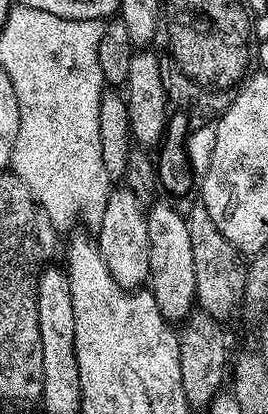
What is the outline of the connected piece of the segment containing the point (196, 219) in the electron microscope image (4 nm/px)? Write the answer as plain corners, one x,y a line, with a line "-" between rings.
200,202
194,203
194,208
187,212
185,221
187,222
187,231
189,231
191,237
191,251
195,262
196,303
202,311
211,314
216,320
224,321
225,316
231,315
233,311
236,313
240,309
241,299
245,297
246,257
237,252
235,246
231,246
231,242
227,242
227,238
223,238
223,234
219,234
219,229
215,226
211,214
207,214
207,210

